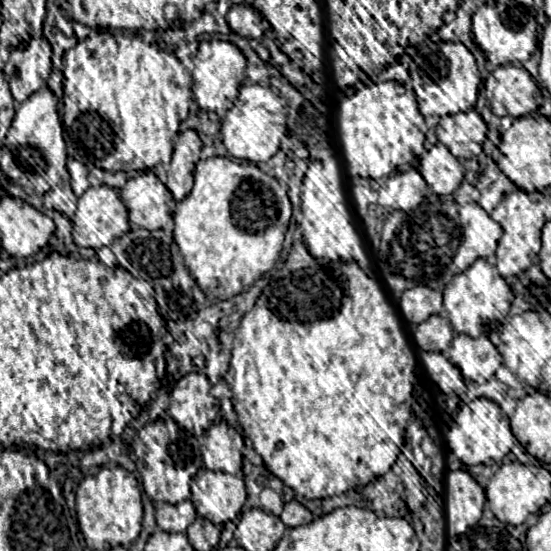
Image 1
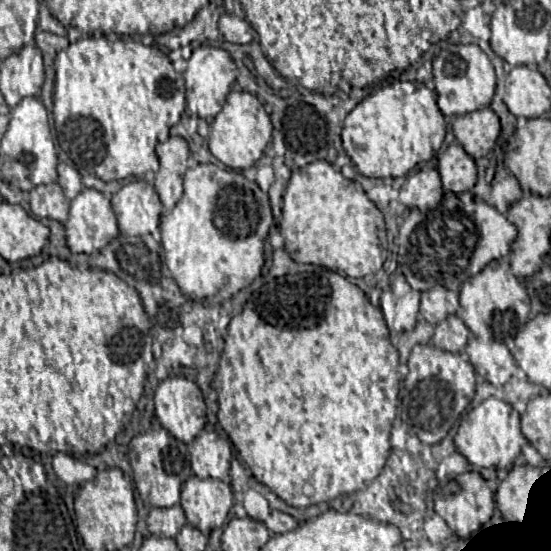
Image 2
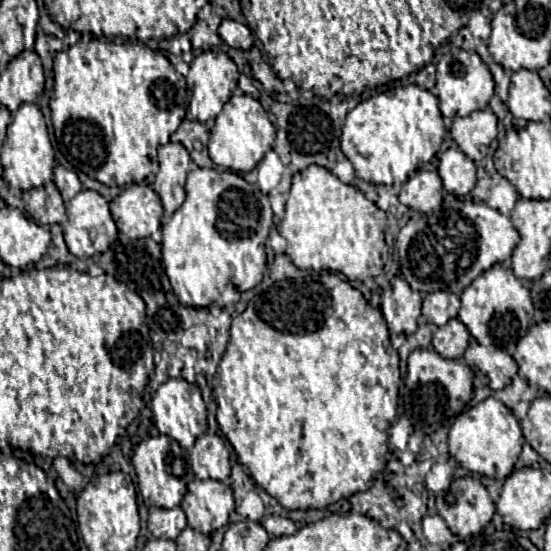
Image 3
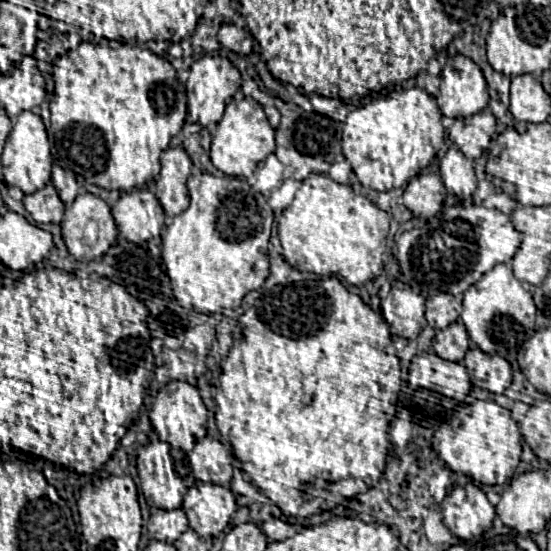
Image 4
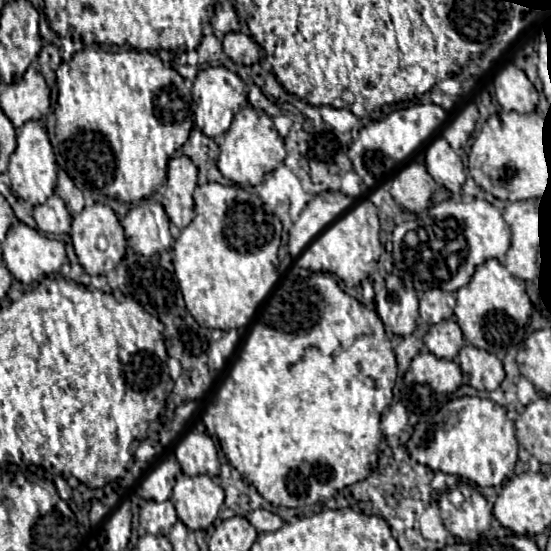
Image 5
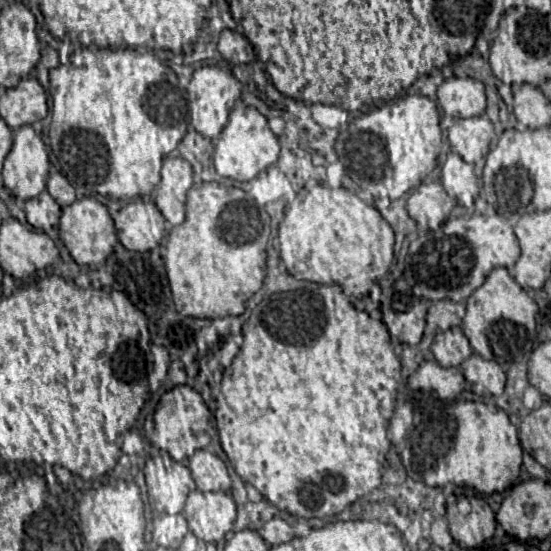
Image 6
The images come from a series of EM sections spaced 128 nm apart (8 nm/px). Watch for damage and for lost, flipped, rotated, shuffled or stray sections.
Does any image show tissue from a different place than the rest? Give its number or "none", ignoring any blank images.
none

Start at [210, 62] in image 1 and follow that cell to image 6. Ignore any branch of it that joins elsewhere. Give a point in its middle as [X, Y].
[212, 92]

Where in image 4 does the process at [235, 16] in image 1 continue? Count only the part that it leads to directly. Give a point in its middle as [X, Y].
[240, 40]

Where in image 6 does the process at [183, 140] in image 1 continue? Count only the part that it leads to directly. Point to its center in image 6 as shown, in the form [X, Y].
[176, 179]

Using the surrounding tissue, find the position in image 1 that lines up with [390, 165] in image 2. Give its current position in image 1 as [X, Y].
[368, 169]

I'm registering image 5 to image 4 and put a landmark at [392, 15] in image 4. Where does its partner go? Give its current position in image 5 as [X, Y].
[403, 25]

